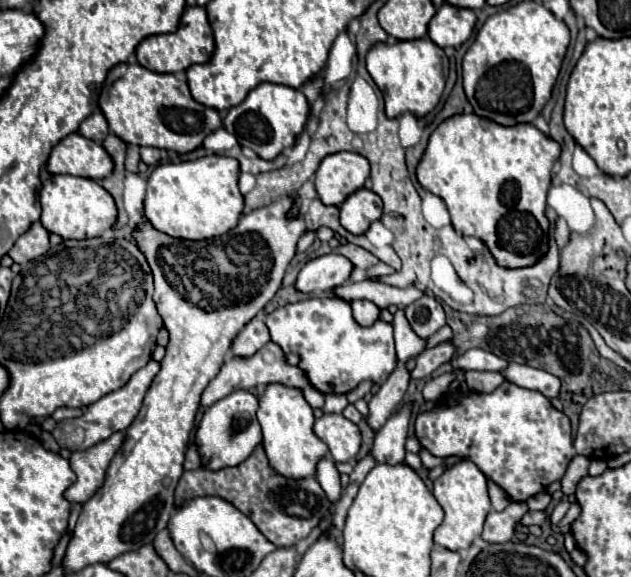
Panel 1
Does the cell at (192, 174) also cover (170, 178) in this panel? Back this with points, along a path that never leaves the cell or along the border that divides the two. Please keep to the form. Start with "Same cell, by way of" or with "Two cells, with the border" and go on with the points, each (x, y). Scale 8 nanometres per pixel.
Same cell, by way of (168, 175)

